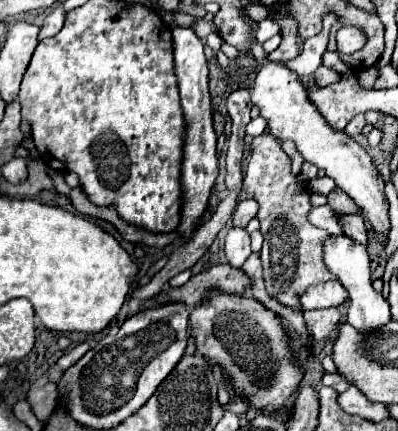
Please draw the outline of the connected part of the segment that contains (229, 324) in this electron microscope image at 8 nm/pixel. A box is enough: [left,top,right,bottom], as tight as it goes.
[190,292,304,412]

